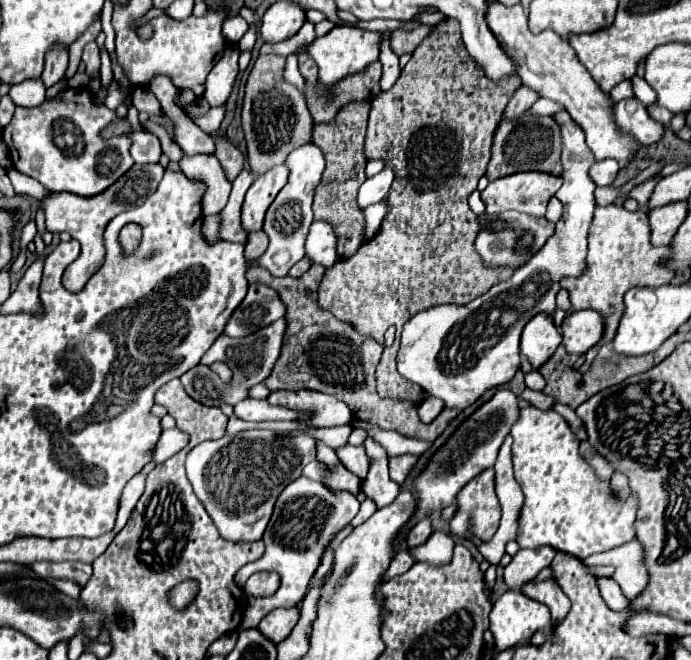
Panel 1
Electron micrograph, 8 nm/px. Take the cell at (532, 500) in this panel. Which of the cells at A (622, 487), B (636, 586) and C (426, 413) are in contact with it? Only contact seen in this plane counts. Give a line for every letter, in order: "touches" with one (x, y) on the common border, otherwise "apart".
A: touches (614, 496)
B: touches (609, 549)
C: apart

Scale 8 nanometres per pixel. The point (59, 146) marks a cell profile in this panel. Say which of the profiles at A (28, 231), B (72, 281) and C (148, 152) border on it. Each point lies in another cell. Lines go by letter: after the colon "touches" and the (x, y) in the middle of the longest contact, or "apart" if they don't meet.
A: apart
B: touches (96, 193)
C: touches (130, 147)

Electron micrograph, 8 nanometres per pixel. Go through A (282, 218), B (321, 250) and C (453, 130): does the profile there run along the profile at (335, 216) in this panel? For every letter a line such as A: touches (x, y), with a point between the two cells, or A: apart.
A: touches (321, 174)
B: touches (333, 233)
C: touches (366, 133)

